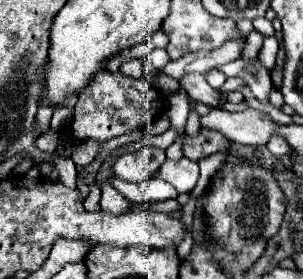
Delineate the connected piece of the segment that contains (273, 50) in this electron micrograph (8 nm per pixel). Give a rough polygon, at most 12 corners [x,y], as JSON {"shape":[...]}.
{"shape":[[276,36],[264,40],[258,60],[272,70],[278,54]]}

